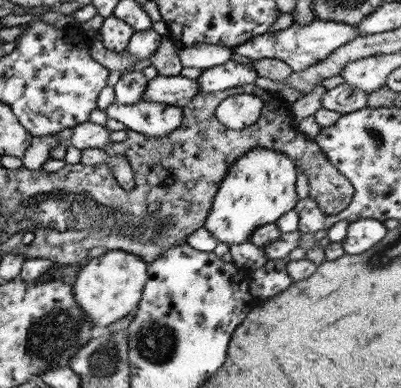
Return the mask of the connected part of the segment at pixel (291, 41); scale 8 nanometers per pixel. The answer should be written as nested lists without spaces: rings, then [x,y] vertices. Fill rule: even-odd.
[[[315,19],[306,26],[291,25],[288,29],[278,33],[264,33],[244,42],[242,45],[231,48],[233,53],[244,55],[250,60],[272,58],[281,59],[287,63],[293,72],[304,71],[304,68],[316,65],[319,61],[326,59],[335,49],[346,45],[358,36],[355,25],[347,25],[332,21]]]

